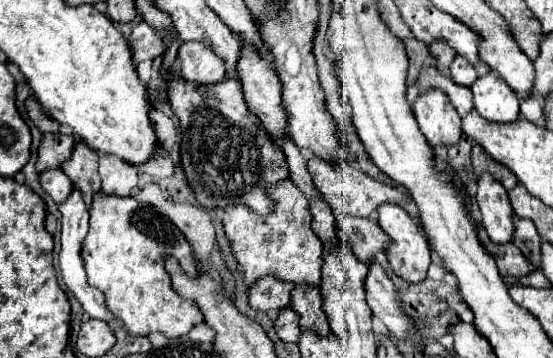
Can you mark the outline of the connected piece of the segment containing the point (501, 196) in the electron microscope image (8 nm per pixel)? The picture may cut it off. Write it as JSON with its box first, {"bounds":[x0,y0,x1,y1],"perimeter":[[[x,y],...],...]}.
{"bounds":[477,173,513,245],"perimeter":[[[489,173],[481,175],[477,181],[477,205],[481,209],[481,223],[489,239],[497,245],[513,241],[513,207],[505,187],[497,183]]]}

